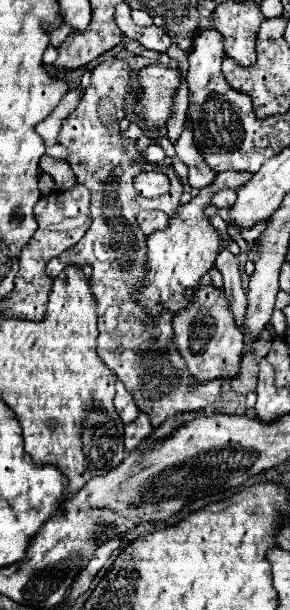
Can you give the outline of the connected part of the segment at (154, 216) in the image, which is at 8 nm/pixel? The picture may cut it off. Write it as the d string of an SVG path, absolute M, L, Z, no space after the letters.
M147 210L147 212L137 214L137 224L143 230L143 234L149 236L157 230L165 230L169 226L169 216L159 210Z

